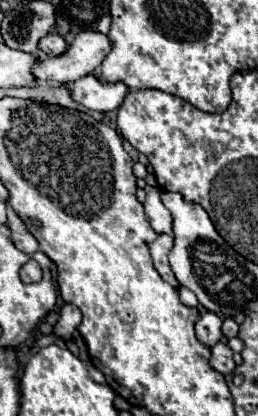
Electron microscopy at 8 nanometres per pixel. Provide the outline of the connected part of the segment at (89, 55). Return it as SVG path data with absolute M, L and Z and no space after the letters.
M96 30L80 32L66 50L66 56L58 56L54 60L42 58L38 60L38 68L34 68L34 72L38 72L38 80L58 80L72 84L78 78L96 72L110 50L112 42L108 34Z

